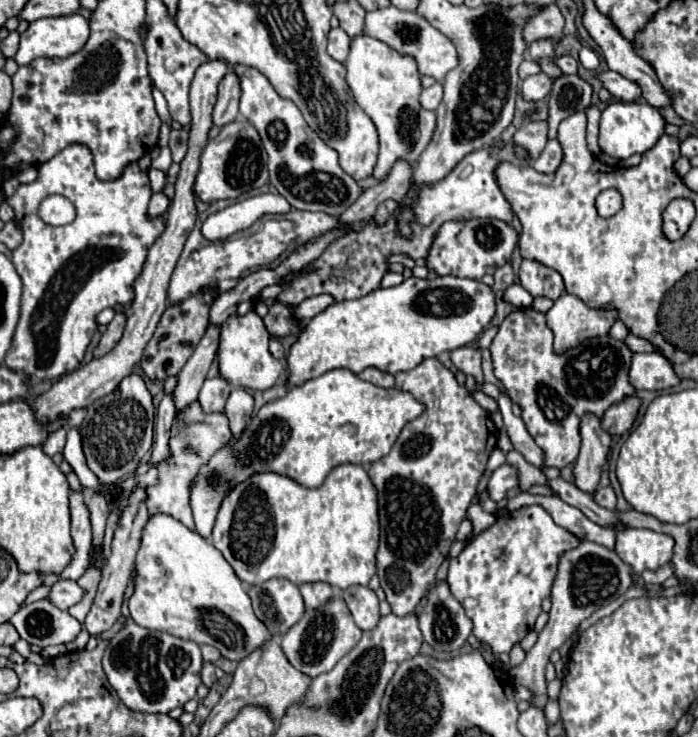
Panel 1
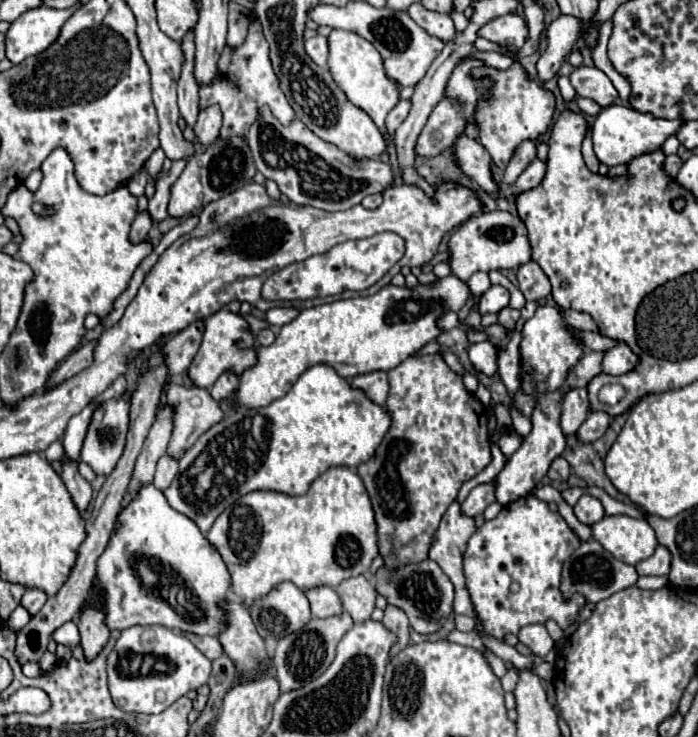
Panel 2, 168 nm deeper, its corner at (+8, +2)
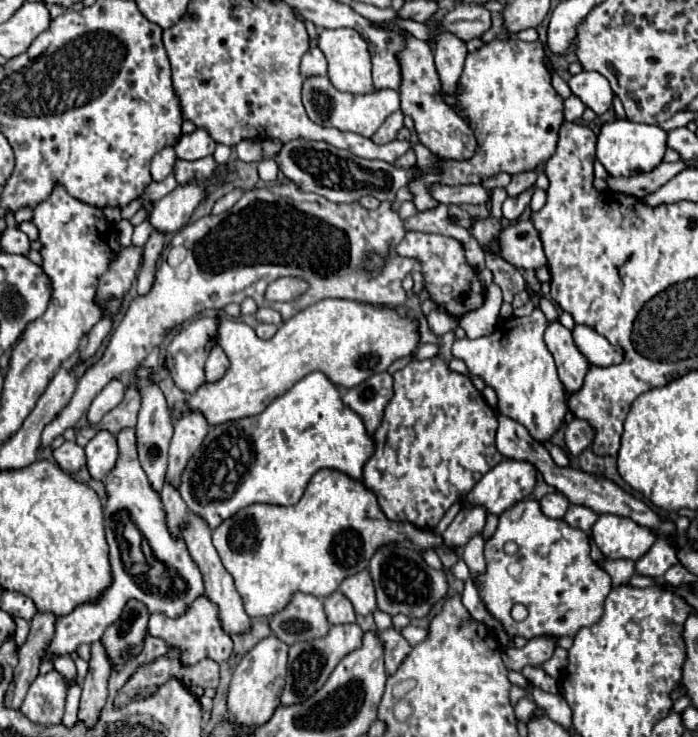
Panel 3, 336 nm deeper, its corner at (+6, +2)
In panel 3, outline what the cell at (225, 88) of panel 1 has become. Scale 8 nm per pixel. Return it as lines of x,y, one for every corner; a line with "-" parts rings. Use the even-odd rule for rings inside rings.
196,129
190,135
182,135
180,141
174,145
174,149
178,159
196,161
196,159
212,155
216,149
216,141
204,129

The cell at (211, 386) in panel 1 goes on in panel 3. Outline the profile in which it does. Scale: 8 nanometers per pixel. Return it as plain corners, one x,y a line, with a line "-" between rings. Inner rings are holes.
184,411
174,423
174,437
170,443
170,457
168,457
168,471
166,479
172,487
180,487
180,475
194,455
198,445
208,433
208,421
200,413

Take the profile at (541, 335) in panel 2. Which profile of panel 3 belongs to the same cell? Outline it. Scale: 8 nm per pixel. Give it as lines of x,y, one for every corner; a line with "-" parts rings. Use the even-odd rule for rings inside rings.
536,307
530,315
526,317
512,317
512,319
506,319
502,321
496,331
492,335
486,335
486,337
478,337
478,339
456,339
454,341
454,347
452,347
452,355
456,359
462,359
468,367
468,373
472,377
480,377
486,385
492,385
498,393
498,409
502,415
518,421
520,425
524,425
528,429
528,433
544,443
544,441
550,441
552,435
564,427
564,417
566,417
566,403
564,403
564,385
562,381
558,379
558,373
556,373
556,365
554,365
554,359
550,355
550,351
546,349
546,343
544,343
544,329
546,329
546,317
544,313

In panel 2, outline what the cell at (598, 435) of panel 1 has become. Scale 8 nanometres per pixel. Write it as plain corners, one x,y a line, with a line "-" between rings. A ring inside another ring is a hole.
574,389
574,391
566,393
562,419
560,419
564,435
574,437
578,433
580,425
586,421
588,413
590,413
590,403
588,403
588,395
584,389

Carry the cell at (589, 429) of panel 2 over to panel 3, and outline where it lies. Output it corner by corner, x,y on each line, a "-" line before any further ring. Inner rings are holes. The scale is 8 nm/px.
572,419
564,427
564,443
568,453
572,451
572,455
580,455
590,445
592,437
594,437
594,431
582,419

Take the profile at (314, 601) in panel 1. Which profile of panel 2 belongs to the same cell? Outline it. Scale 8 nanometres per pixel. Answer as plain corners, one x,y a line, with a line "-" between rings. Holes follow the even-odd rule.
320,585
314,589
304,591
308,601
310,601
310,609
314,617
330,617
336,613
342,613
342,605
340,605
340,597
336,595
336,591
328,585

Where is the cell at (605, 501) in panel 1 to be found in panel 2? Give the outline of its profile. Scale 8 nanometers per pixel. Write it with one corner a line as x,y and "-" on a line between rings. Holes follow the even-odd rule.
584,493
584,495
578,499
576,507
574,507
574,515
578,517
580,523
584,523
584,525
594,525
594,523
598,523
598,521
604,517
604,507
602,507
602,503
600,503
596,497

